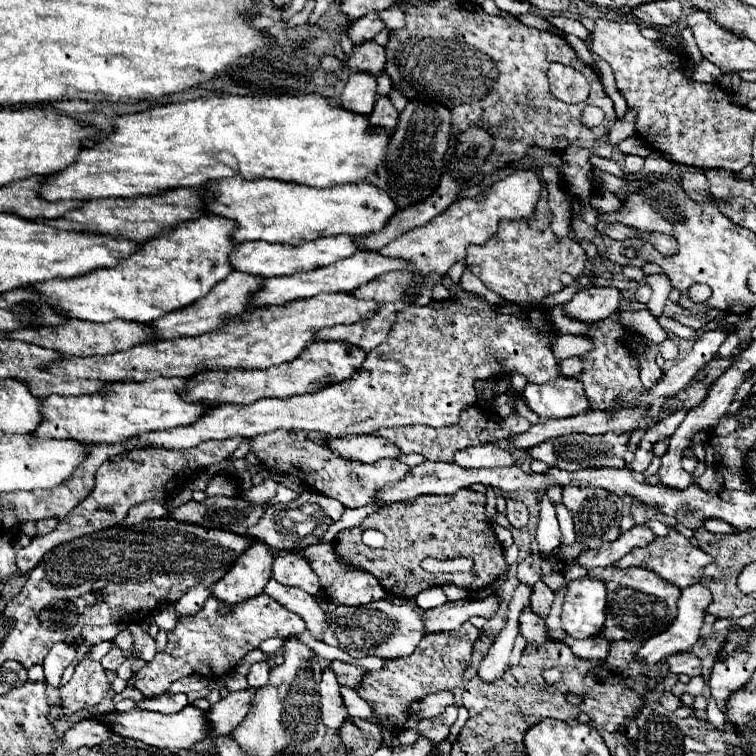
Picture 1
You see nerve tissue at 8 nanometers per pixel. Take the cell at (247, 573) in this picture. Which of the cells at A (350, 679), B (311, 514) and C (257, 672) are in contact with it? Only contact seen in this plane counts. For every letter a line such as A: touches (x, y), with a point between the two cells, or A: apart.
A: apart
B: touches (266, 545)
C: apart

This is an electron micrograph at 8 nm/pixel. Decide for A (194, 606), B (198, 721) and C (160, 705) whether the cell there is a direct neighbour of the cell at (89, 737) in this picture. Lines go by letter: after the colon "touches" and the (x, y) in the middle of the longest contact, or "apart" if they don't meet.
A: apart
B: touches (107, 724)
C: apart

